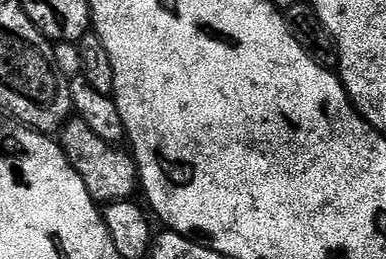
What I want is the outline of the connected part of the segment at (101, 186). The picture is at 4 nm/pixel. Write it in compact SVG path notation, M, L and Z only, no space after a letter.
M76 117L70 118L59 132L59 142L61 148L65 150L67 161L71 161L79 177L83 177L83 185L87 185L91 197L97 200L98 204L133 199L138 194L137 163L133 160L132 154L128 150L120 151L122 148L118 144L108 143L95 137L95 133L87 129L83 120Z

